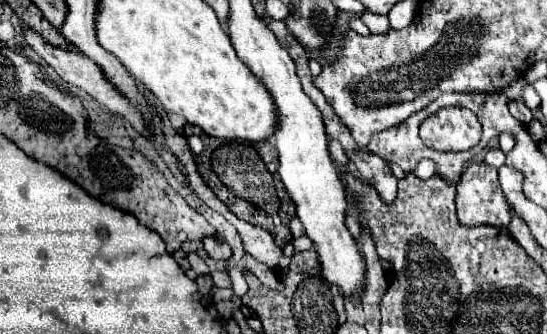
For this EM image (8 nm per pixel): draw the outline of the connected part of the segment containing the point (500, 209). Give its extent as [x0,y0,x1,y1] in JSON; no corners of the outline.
[455,162,511,228]

